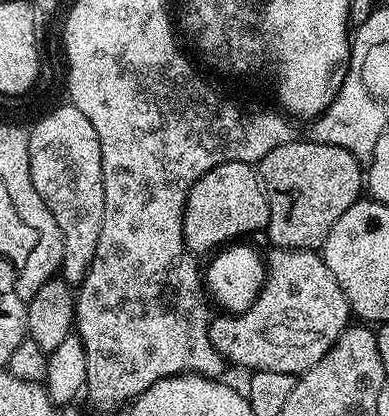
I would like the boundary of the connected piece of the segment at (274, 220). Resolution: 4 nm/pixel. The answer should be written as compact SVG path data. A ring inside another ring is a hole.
M294 140L279 148L271 148L271 152L261 158L259 175L270 206L267 234L273 241L272 245L283 250L320 251L331 228L335 228L335 220L339 220L339 216L343 216L343 212L347 212L347 208L351 208L351 204L359 201L363 194L362 159L347 152L347 148L326 142Z

